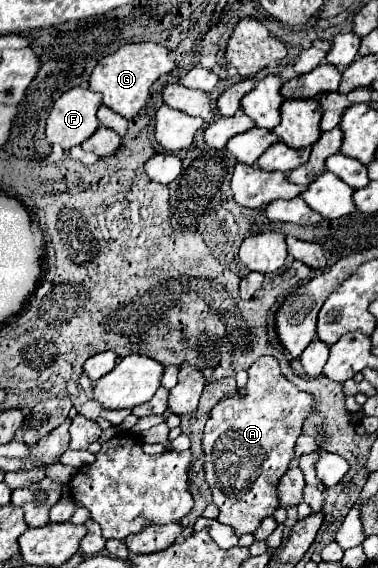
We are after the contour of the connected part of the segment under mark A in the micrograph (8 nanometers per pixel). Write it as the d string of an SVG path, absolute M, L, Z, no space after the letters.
M260 357L248 369L248 383L246 395L240 395L236 389L232 395L220 399L208 415L204 437L202 437L202 451L204 451L204 473L206 481L212 489L214 505L218 505L220 515L218 521L232 527L234 533L240 537L244 533L252 533L260 521L272 515L278 507L276 485L280 477L288 471L288 463L294 459L294 443L302 433L302 423L312 411L312 395L300 391L292 385L282 373L276 357Z

